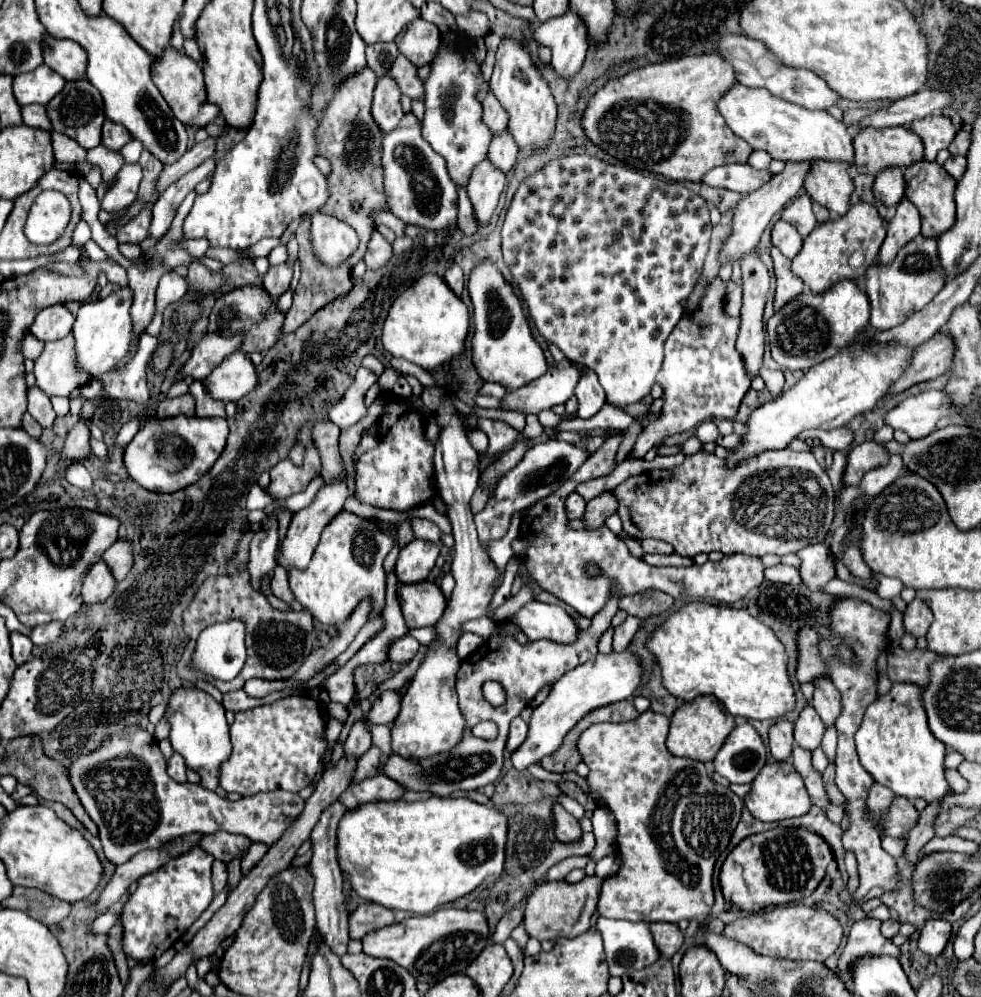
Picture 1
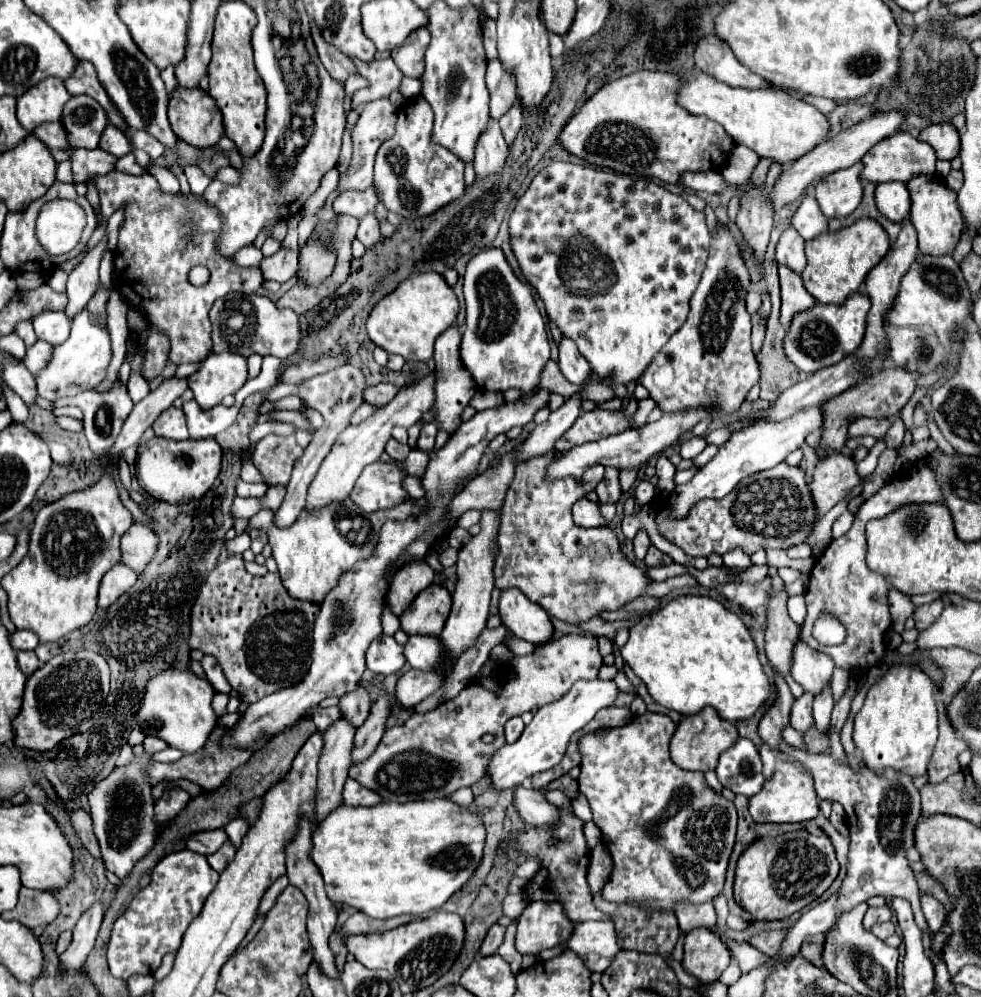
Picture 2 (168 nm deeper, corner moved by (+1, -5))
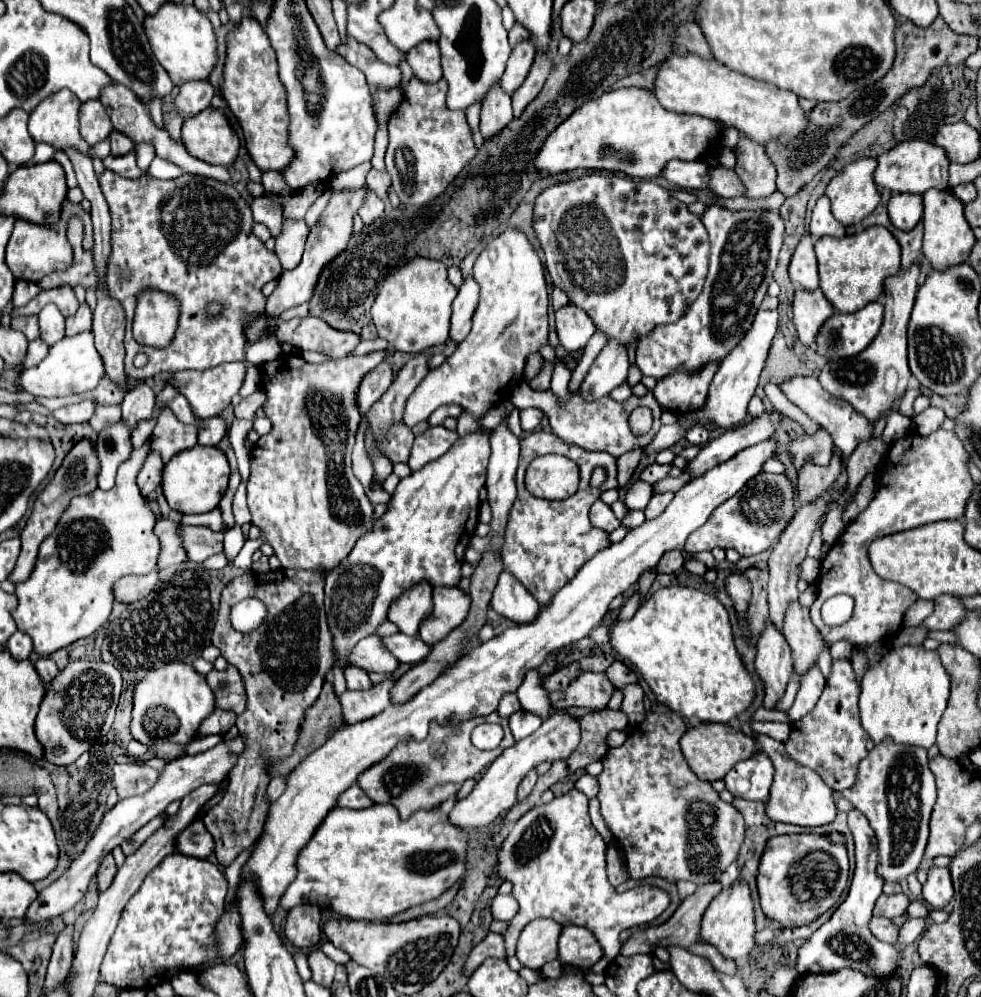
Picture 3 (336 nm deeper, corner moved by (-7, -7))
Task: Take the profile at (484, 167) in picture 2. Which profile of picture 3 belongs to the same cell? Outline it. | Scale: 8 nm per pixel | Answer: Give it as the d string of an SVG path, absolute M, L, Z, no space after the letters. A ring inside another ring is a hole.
M496 82L490 88L490 94L486 94L482 102L482 114L480 114L480 132L488 140L498 130L502 130L512 120L512 106L510 96L500 88L500 82Z

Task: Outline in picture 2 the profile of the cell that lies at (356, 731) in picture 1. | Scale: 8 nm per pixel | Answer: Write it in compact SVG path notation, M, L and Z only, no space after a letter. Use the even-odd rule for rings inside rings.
M358 688L356 692L346 694L340 700L340 708L346 714L346 718L350 720L350 724L360 728L366 722L366 716L370 714L370 698L368 698L366 690Z

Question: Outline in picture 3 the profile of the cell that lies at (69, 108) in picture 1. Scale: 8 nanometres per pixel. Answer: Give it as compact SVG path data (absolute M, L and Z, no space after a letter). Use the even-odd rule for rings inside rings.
M90 100L80 108L80 134L88 144L102 142L112 132L110 118L100 100Z

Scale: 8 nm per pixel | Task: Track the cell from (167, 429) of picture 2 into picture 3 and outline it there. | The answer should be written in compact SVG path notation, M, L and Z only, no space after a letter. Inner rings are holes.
M164 408L160 412L154 432L150 436L150 448L160 452L160 458L164 464L178 452L194 448L196 442L198 442L196 426L178 422L170 408Z

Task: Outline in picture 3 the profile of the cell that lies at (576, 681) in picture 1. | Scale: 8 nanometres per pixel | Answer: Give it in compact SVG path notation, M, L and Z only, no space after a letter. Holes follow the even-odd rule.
M552 714L550 718L544 720L544 724L530 734L528 738L516 742L514 746L506 748L502 756L498 756L490 768L482 774L482 778L476 782L474 790L456 802L452 812L448 814L448 822L452 826L458 826L460 830L470 830L470 828L484 828L492 824L500 814L508 812L516 804L516 788L520 780L538 764L542 762L554 762L554 760L564 760L568 758L574 748L580 742L580 724L578 718L568 716L568 714Z

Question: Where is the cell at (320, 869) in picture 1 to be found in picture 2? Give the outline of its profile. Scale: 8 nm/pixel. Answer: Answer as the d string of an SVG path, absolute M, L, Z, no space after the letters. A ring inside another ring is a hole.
M346 718L324 732L322 760L318 762L318 820L314 820L314 828L330 810L342 806L342 786L348 778L354 732L356 728Z

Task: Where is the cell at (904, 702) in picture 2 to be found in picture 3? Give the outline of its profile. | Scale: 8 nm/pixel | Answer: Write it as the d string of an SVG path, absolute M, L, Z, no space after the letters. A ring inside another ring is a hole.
M922 644L892 648L880 662L866 670L860 686L862 726L876 744L880 744L884 736L922 748L930 748L936 742L936 726L950 694L950 678L936 650L926 650Z

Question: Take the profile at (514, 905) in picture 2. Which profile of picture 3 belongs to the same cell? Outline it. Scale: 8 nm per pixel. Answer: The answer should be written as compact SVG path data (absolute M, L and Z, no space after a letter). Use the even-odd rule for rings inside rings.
M496 896L490 904L492 910L492 918L494 920L504 920L508 922L510 918L514 918L514 914L518 912L518 902L512 896Z

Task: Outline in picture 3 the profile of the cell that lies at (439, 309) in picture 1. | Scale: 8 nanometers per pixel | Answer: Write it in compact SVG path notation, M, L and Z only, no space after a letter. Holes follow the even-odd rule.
M420 256L412 258L384 280L372 304L372 322L378 336L388 340L392 348L410 354L420 354L444 344L450 332L452 302L456 294L458 290L450 284L444 262Z

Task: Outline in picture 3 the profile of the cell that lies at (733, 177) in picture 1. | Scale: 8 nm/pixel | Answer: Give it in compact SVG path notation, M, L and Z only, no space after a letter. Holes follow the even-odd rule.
M674 160L666 164L666 170L662 170L660 176L684 190L704 190L708 182L708 164L704 160L698 162Z

